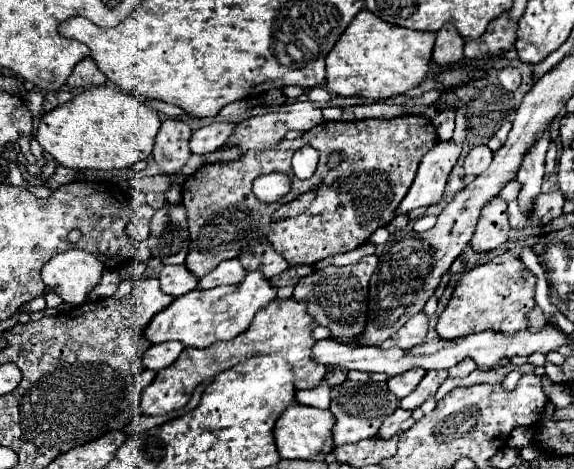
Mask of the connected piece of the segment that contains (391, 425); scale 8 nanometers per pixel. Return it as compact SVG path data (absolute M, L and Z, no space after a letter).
M398 407L392 415L388 415L388 417L384 419L384 423L382 423L382 427L380 427L380 437L384 437L384 439L394 437L394 435L398 433L398 429L400 429L400 423L406 421L410 415L412 415L412 411L406 411L406 409L400 409L400 407Z

